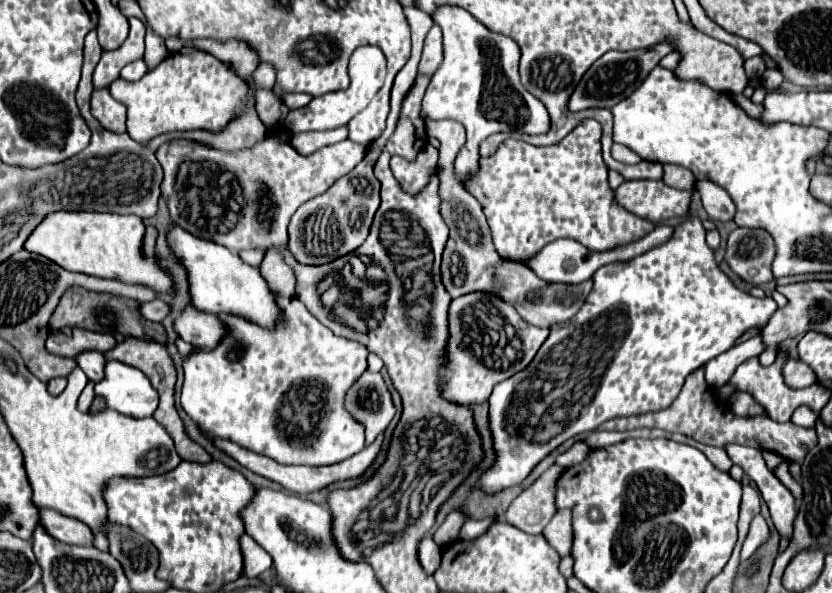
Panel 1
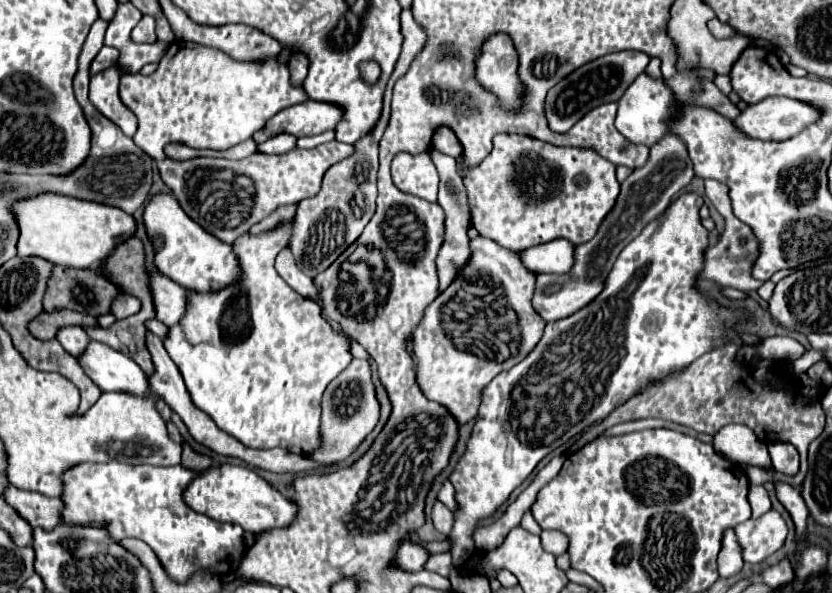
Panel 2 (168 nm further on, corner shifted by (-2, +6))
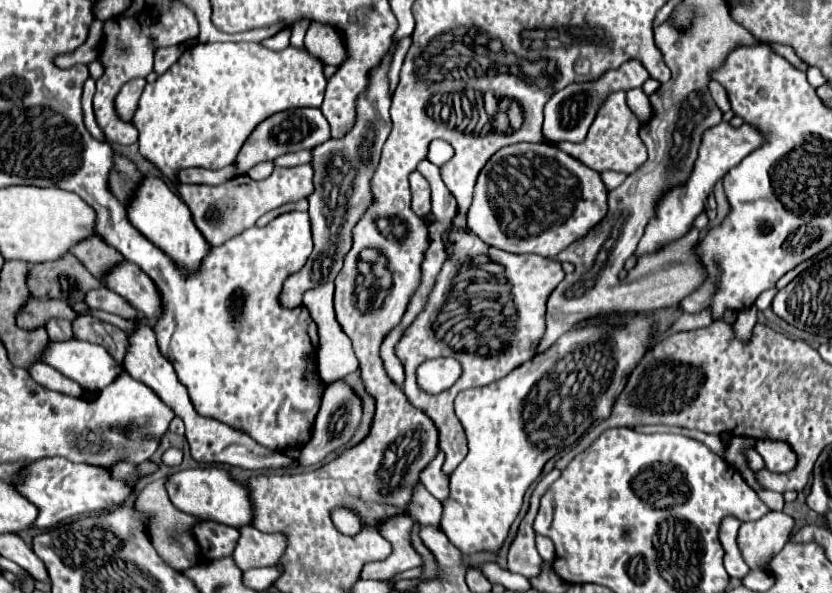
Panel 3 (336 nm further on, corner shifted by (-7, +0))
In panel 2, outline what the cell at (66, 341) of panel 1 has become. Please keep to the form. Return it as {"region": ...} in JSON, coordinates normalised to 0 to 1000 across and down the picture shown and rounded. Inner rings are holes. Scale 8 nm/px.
{"region":[[[72,521],[65,528],[55,528],[50,524],[46,535],[41,535],[34,545],[34,558],[50,575],[65,572],[65,562],[75,551],[75,548],[118,548],[113,535],[108,535],[106,528],[94,528],[94,524],[84,524],[84,521]]]}

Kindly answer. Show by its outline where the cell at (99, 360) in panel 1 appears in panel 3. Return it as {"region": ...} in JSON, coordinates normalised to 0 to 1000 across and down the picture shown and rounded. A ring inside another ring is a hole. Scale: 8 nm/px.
{"region":[[[61,538],[54,548],[61,575],[81,575],[81,572],[90,572],[88,558],[85,558],[85,541],[81,538]]]}

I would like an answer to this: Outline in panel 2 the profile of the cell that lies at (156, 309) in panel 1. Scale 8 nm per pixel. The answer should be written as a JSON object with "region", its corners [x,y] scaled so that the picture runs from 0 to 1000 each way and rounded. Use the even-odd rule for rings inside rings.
{"region":[[[144,491],[142,501],[137,501],[135,518],[132,518],[132,528],[139,538],[151,538],[156,531],[163,531],[166,524],[168,524],[168,508],[161,497],[154,497],[149,491]]]}

